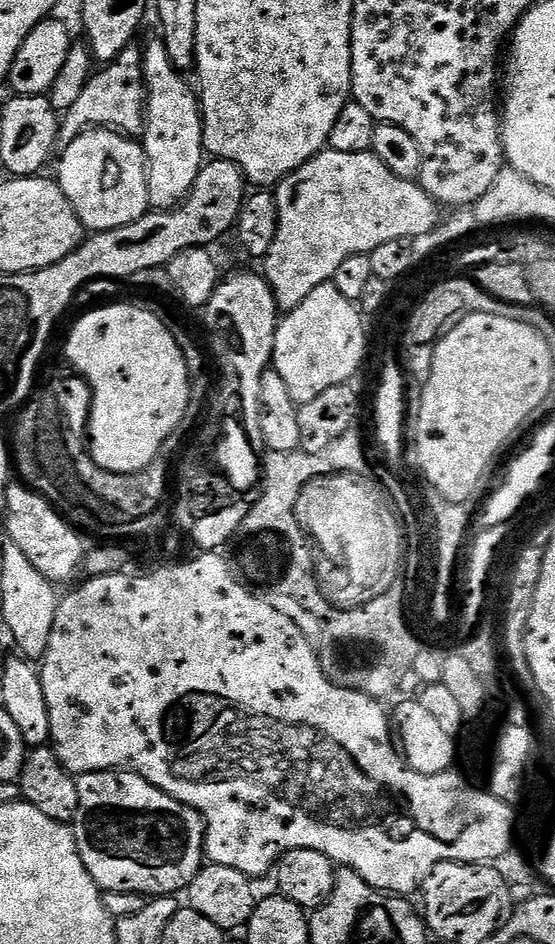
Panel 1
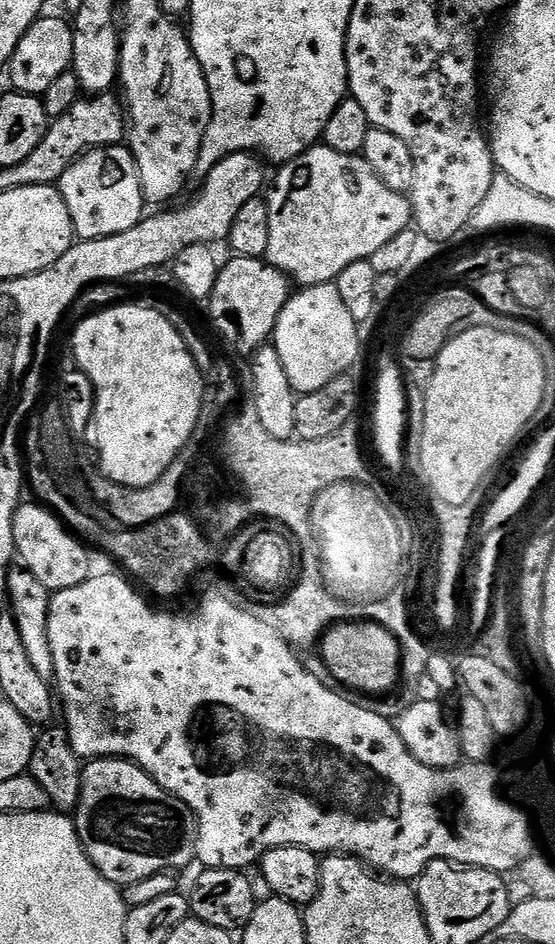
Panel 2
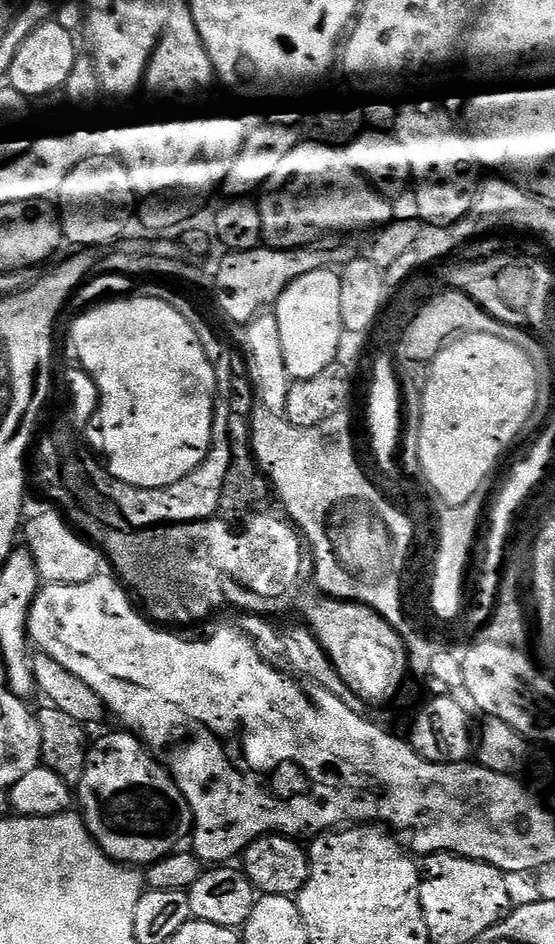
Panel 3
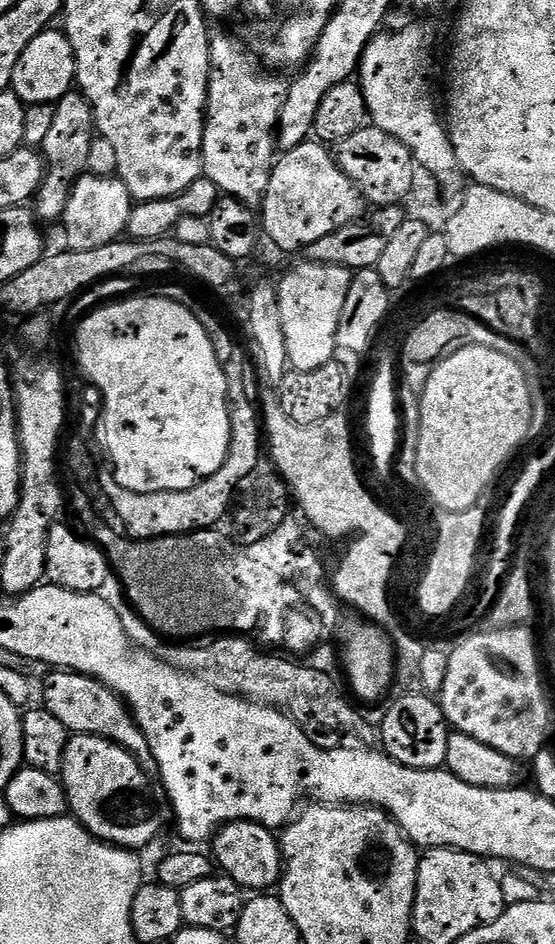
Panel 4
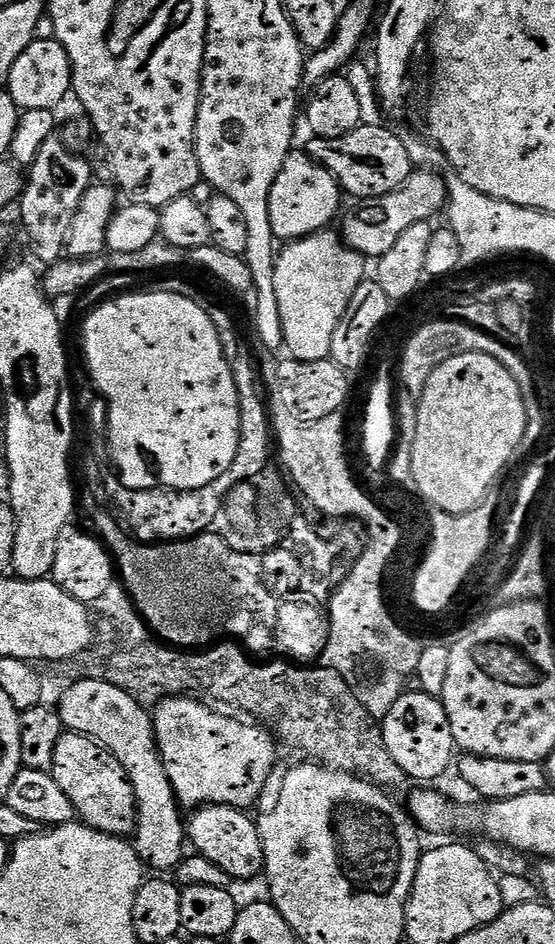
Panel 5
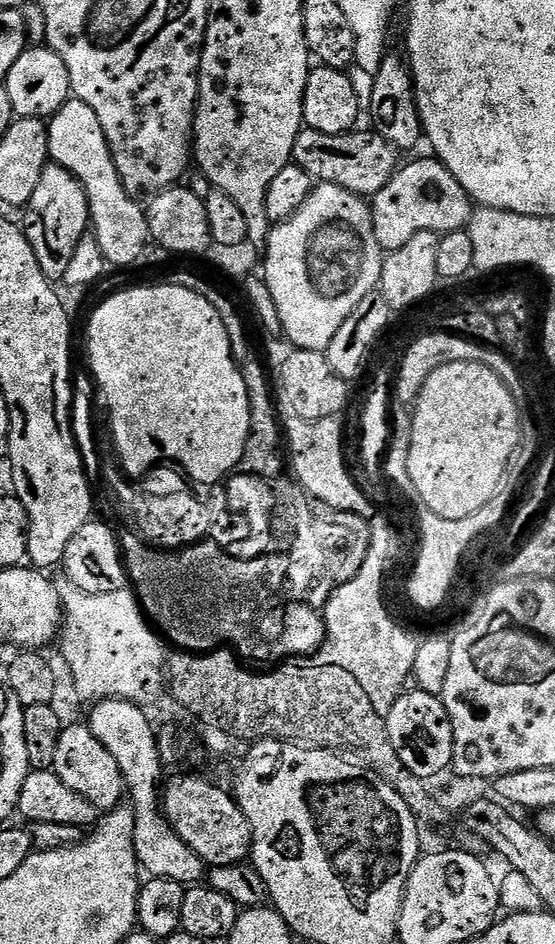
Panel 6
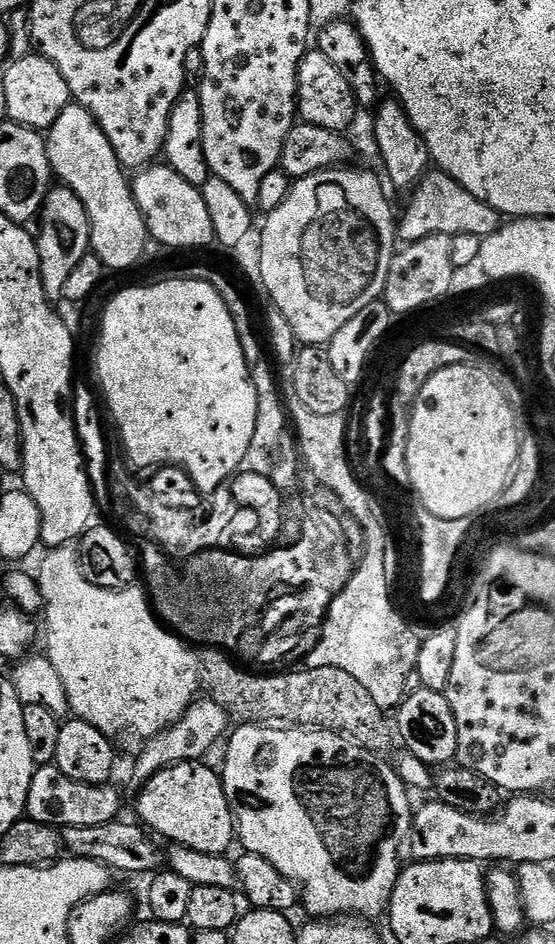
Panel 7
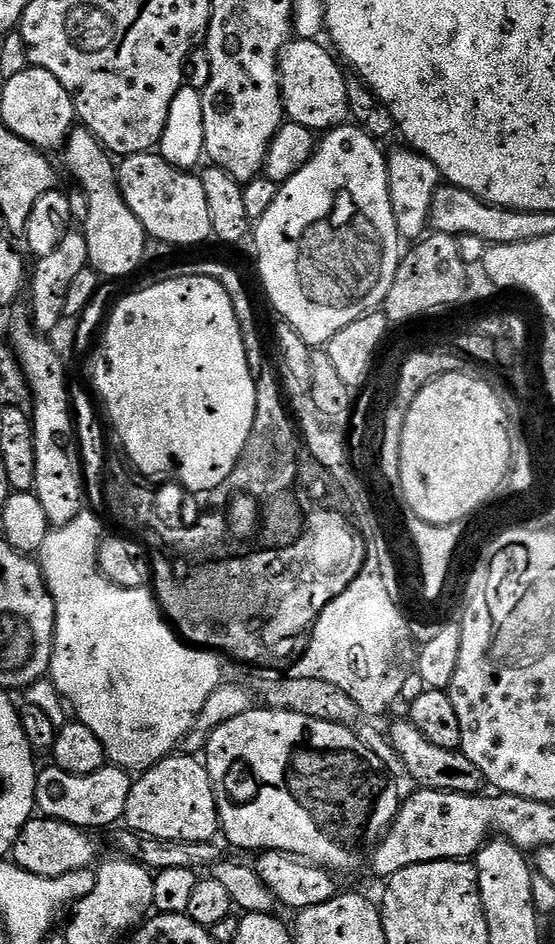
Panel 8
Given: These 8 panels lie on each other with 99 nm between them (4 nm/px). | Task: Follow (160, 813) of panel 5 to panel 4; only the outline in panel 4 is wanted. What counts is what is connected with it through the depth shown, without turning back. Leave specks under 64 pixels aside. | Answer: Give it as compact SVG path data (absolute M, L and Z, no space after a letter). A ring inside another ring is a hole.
M56 670L51 674L53 676L44 684L42 704L54 718L58 718L59 724L64 725L69 733L101 736L119 744L121 748L127 748L133 754L145 751L144 735L136 725L136 717L113 688L107 688L101 680L92 676L81 676L67 670Z

